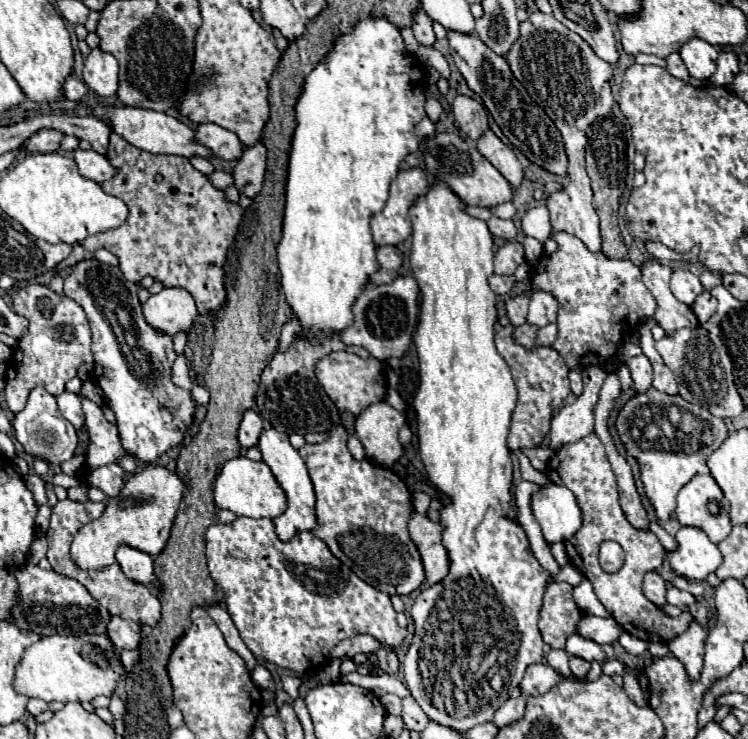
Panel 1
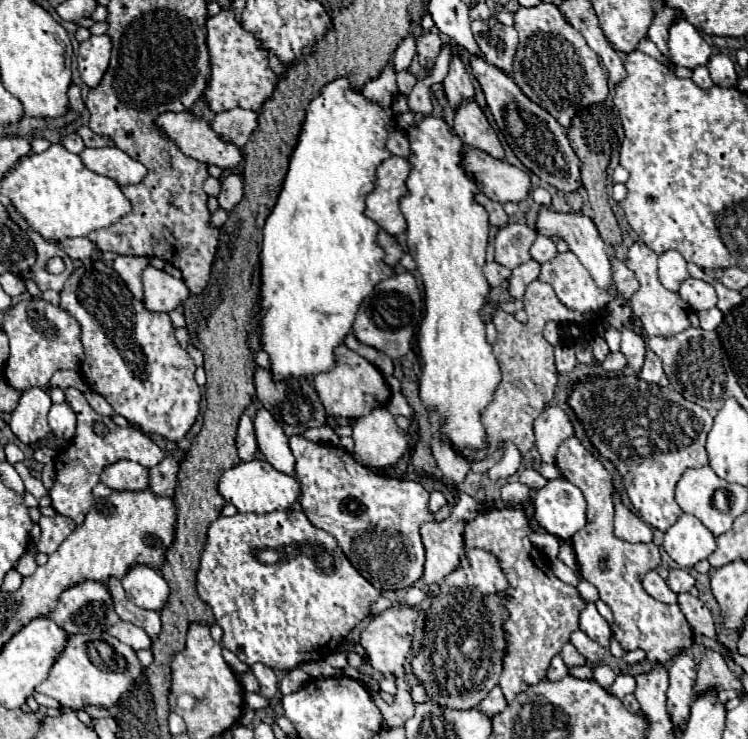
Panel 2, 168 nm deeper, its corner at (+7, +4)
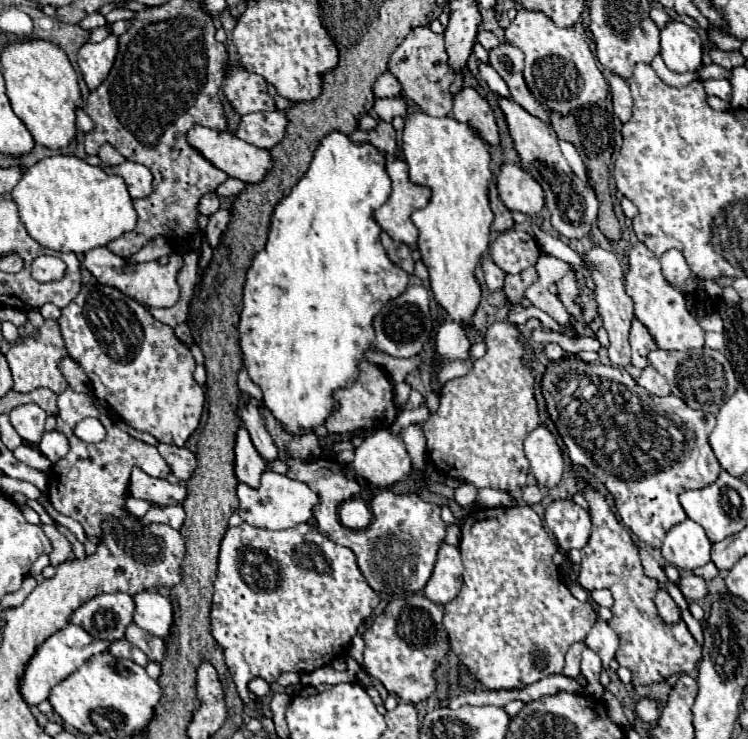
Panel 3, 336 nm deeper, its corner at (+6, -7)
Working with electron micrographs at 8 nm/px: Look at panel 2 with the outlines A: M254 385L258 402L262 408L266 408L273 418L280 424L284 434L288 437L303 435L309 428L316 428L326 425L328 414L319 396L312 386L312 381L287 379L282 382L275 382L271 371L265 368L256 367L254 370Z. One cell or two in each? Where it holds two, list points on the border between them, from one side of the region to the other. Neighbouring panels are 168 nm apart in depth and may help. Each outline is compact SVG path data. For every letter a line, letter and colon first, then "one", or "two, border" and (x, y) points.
A: one

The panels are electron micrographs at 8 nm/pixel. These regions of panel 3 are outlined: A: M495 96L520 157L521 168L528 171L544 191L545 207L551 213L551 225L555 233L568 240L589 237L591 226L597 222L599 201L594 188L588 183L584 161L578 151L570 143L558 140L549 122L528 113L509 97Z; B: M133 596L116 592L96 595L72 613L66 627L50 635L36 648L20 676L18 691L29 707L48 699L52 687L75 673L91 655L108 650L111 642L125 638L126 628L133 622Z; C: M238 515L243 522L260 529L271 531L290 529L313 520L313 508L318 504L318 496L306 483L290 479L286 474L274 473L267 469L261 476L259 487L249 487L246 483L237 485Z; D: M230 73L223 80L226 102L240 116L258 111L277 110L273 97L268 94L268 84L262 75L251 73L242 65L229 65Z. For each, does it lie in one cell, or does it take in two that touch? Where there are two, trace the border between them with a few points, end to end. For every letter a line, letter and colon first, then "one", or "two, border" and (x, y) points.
A: one
B: two, border (68, 622), (80, 626), (95, 638), (105, 639), (110, 642)
C: one
D: one

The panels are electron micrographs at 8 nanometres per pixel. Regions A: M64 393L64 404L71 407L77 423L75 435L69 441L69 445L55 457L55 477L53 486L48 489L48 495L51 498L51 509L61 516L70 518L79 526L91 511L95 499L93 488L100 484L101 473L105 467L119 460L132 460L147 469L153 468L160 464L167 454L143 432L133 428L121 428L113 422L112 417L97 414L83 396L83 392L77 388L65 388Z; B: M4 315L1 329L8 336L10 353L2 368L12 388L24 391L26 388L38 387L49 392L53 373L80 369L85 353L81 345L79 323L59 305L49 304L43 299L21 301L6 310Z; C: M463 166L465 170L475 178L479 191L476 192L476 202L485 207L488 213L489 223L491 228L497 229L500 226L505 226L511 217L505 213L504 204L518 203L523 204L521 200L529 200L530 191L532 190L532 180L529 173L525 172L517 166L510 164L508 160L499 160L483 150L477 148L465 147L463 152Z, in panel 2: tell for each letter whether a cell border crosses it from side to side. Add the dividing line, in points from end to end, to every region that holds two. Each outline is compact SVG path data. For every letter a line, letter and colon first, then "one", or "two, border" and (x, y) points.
A: one
B: one
C: two, border (479, 190), (491, 199), (500, 201), (503, 205)

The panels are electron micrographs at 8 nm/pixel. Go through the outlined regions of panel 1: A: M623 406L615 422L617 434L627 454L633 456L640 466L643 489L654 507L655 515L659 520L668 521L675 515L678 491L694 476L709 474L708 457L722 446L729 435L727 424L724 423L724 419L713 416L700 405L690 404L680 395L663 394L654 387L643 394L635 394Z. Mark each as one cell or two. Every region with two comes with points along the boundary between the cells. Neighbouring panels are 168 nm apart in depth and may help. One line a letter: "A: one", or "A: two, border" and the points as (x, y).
A: one

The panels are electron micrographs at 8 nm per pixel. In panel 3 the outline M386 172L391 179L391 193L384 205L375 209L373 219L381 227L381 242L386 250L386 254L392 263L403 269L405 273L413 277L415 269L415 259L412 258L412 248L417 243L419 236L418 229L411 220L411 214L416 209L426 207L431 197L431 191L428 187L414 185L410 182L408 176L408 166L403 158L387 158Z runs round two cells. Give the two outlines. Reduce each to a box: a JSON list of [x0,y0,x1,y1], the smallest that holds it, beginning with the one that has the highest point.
[[373,158,431,248],[380,232,415,277]]

